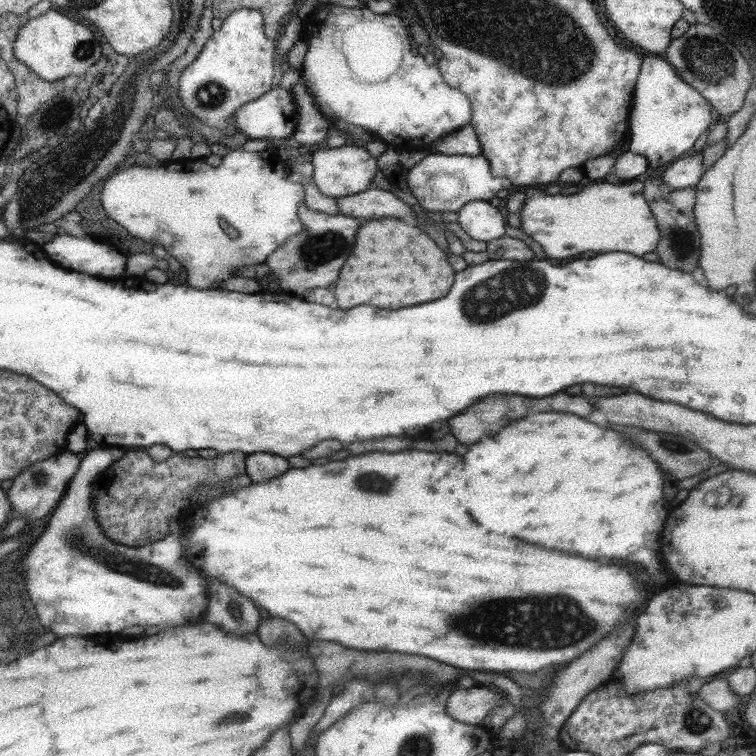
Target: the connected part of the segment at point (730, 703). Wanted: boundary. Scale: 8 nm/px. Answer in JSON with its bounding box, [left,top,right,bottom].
[694,677,743,712]

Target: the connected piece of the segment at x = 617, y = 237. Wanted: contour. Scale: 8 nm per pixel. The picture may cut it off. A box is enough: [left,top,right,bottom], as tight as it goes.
[518,182,660,258]

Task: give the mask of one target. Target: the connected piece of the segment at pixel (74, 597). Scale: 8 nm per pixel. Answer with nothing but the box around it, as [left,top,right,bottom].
[18,445,207,636]

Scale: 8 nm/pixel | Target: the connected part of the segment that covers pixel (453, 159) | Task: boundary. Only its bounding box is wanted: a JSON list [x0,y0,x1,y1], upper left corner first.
[406,151,511,212]

